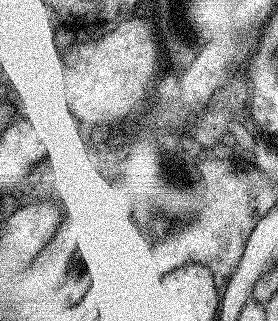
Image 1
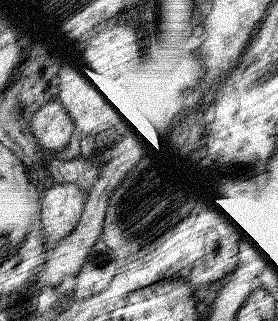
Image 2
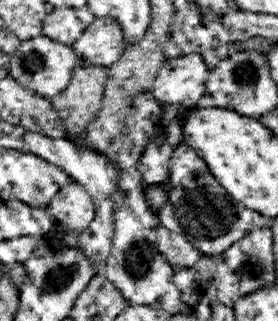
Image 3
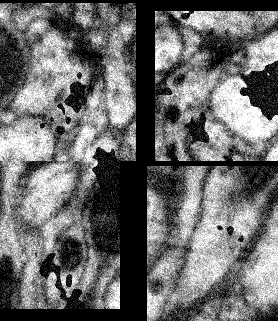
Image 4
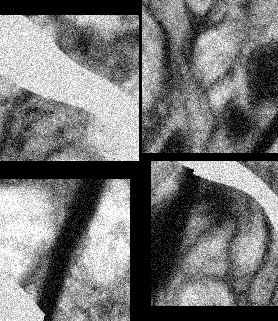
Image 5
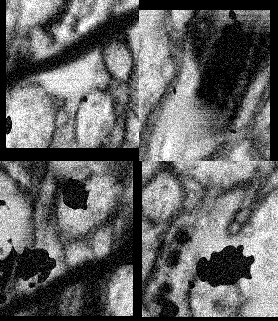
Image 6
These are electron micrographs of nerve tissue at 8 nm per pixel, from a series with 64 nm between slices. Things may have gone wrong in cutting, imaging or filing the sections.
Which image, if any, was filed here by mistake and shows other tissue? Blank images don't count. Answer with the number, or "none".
3

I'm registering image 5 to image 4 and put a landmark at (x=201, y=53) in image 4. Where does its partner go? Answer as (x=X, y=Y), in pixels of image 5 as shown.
(x=76, y=51)

